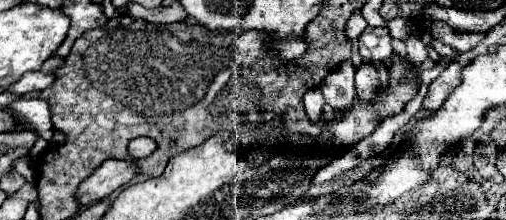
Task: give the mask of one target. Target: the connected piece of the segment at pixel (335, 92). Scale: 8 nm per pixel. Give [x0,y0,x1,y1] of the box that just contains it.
[321,59,355,109]

